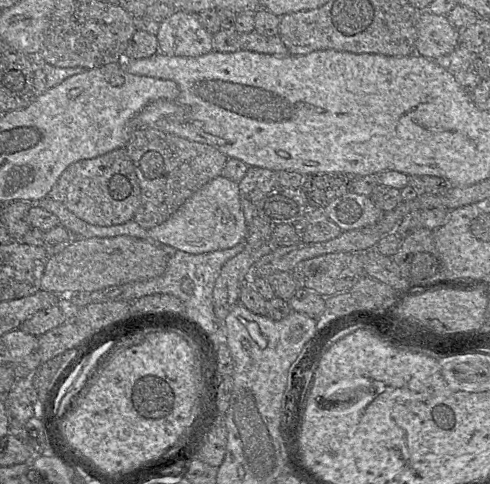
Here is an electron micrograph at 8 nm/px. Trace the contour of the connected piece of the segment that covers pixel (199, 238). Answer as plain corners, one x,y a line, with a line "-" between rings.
217,176
189,197
166,221
147,230
149,240
189,254
229,249
245,240
247,223
241,209
238,183

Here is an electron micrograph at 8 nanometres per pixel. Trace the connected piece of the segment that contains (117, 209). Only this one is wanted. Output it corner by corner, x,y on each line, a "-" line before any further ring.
126,147
68,166
51,195
78,218
97,226
114,226
133,219
141,202
141,189

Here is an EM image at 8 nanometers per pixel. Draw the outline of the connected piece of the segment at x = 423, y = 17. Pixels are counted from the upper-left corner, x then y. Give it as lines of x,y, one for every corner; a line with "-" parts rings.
420,12
415,53
430,60
450,54
459,45
459,36
446,15

